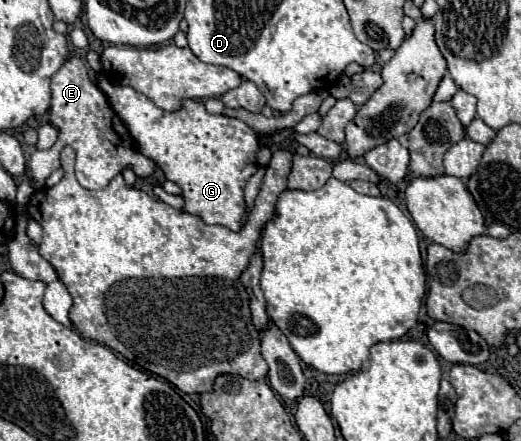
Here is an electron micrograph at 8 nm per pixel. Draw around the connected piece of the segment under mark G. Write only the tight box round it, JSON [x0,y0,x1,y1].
[99,76,259,230]

